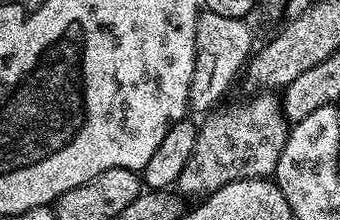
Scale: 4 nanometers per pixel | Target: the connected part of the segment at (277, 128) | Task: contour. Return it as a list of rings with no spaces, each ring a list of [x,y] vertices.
[[[274,94],[256,95],[259,96],[252,103],[235,103],[232,107],[220,106],[204,118],[208,118],[204,123],[198,124],[197,145],[193,145],[193,153],[185,169],[181,169],[177,184],[180,196],[203,197],[233,181],[274,176],[277,157],[281,157],[281,149],[285,149],[289,124],[283,116],[283,104]]]

